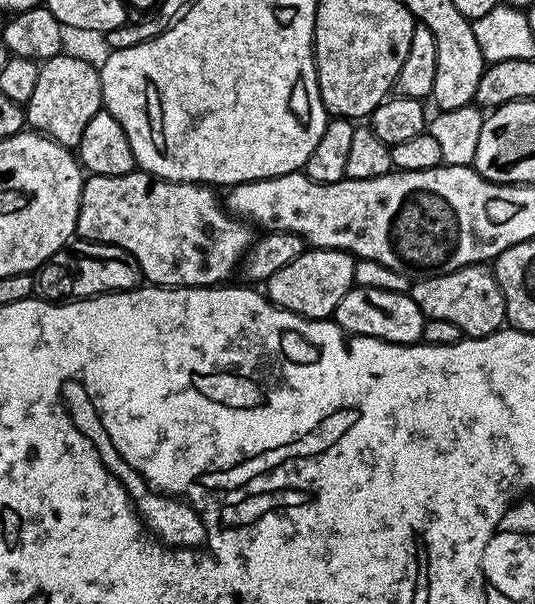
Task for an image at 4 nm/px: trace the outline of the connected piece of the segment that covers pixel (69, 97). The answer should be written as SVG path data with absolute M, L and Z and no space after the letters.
M63 54L51 60L41 61L40 78L36 78L36 87L32 98L24 106L26 123L33 131L47 136L60 146L77 149L84 130L96 114L103 111L102 74L86 60L78 56Z

